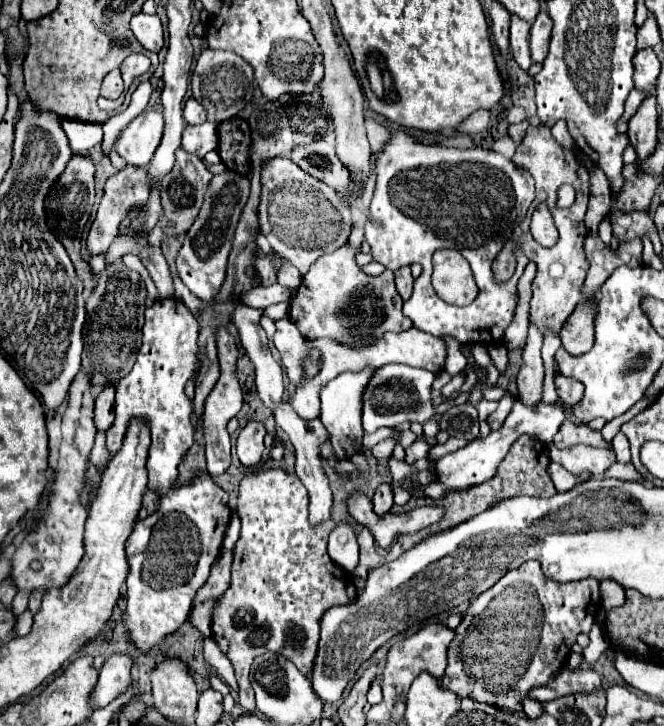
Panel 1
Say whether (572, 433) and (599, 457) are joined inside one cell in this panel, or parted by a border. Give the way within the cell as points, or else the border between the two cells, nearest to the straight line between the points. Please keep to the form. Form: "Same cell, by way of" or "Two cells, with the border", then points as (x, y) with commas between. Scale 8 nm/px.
Two cells, with the border (552, 443), (559, 450), (565, 449), (566, 447), (573, 447), (578, 445), (592, 447), (607, 447), (609, 449), (612, 448)

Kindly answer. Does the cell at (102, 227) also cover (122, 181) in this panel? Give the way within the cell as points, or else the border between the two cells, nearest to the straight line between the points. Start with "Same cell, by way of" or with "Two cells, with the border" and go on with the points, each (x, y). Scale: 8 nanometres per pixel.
Same cell, by way of (119, 205)

